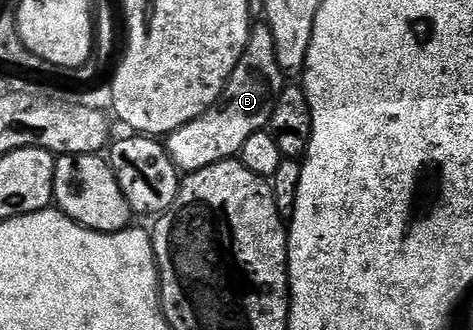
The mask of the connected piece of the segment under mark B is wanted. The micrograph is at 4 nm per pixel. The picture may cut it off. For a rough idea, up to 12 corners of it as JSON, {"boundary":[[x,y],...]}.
{"boundary":[[266,25],[215,105],[174,129],[182,173],[237,158],[267,128],[286,76]]}

